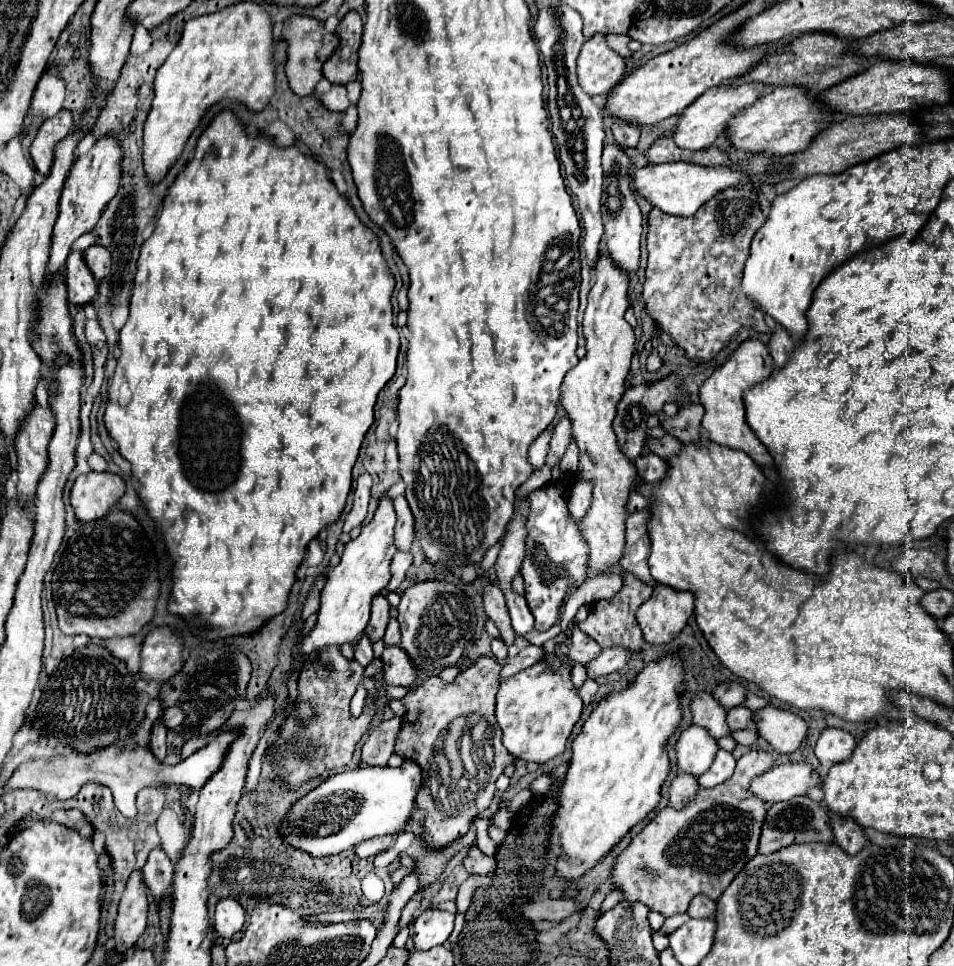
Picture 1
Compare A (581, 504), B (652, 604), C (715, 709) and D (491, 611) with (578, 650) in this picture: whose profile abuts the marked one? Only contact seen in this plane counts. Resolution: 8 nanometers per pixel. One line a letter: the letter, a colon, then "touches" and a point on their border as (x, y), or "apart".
A: apart
B: apart
C: apart
D: apart

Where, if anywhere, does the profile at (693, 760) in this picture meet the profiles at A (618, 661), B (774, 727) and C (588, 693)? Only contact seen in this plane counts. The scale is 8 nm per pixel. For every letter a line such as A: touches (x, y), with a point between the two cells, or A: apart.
A: apart
B: apart
C: apart

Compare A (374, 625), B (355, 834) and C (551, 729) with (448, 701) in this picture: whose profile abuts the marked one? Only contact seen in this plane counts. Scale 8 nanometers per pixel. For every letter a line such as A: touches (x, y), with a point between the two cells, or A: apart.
A: apart
B: touches (421, 777)
C: touches (499, 725)

